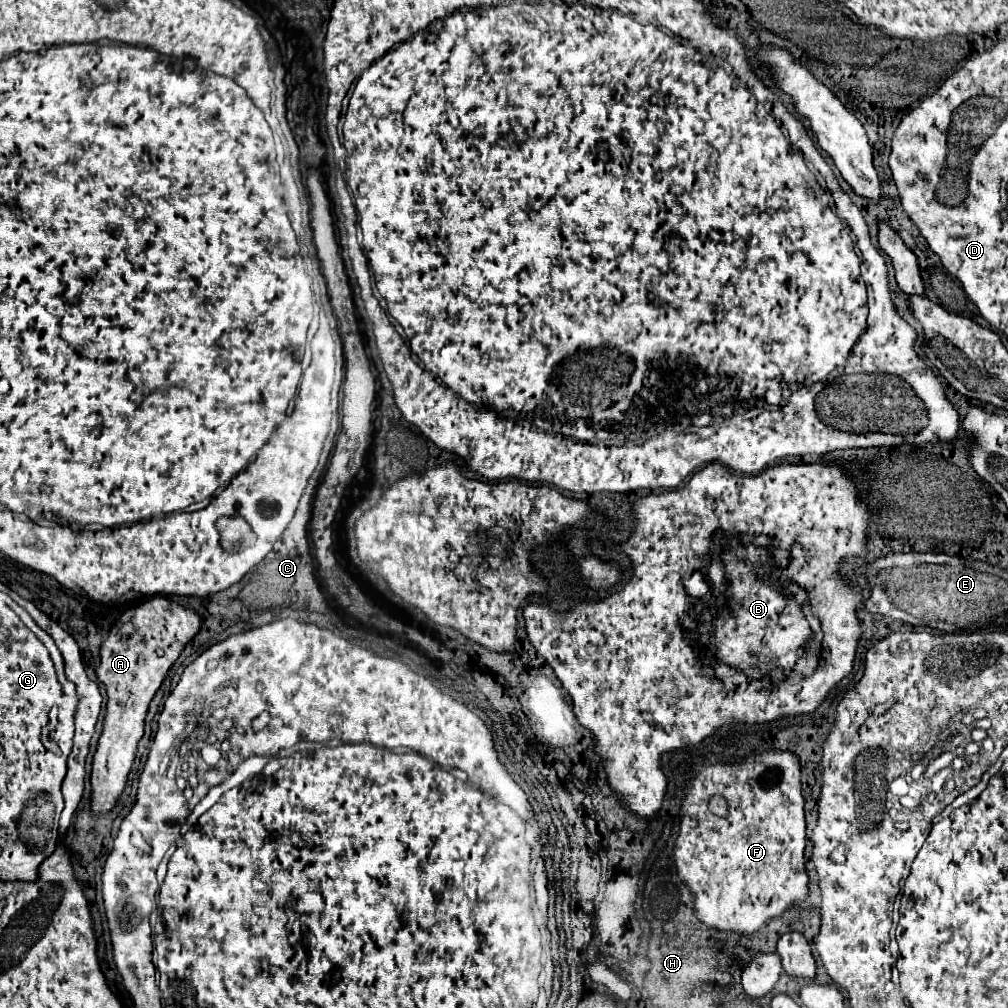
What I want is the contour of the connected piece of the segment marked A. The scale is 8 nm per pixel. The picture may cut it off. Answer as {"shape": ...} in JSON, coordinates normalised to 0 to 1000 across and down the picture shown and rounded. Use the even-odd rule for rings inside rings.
{"shape":[[[151,592],[135,604],[127,604],[121,610],[121,618],[111,624],[107,634],[101,638],[99,646],[99,660],[95,664],[97,674],[105,680],[105,709],[103,709],[103,725],[97,733],[97,741],[93,747],[91,757],[91,795],[89,803],[91,809],[103,809],[115,801],[119,795],[129,763],[135,753],[135,741],[143,727],[143,713],[147,699],[161,680],[167,664],[181,648],[183,640],[196,628],[198,624],[198,610],[190,604],[185,604],[165,592]],[[130,617],[133,628],[125,632],[117,632],[117,622],[121,618]]]}

